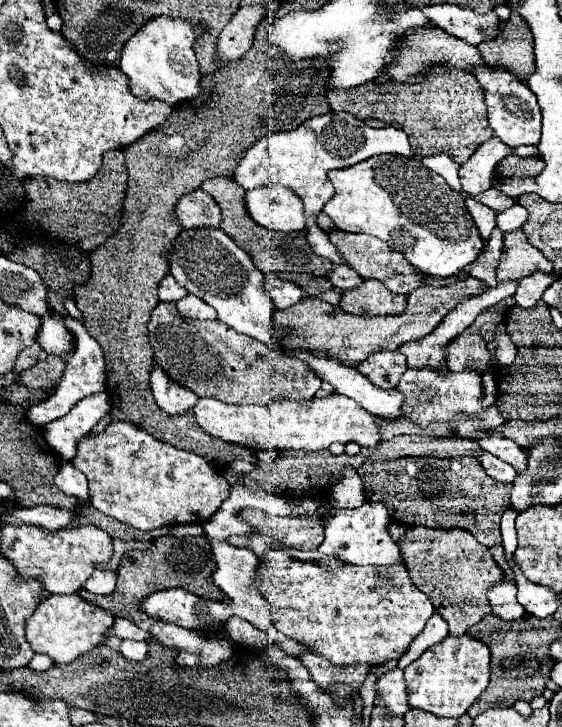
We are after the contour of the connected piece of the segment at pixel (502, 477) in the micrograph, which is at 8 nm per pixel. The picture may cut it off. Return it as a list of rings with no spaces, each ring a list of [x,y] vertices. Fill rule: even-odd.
[[[482,452],[480,458],[478,458],[478,462],[480,462],[480,466],[486,470],[486,474],[492,480],[498,480],[498,482],[514,482],[514,478],[516,478],[516,470],[508,462],[492,456],[490,452]]]

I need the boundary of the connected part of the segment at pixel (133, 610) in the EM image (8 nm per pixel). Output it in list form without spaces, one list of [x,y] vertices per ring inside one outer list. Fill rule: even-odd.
[[[162,536],[152,542],[152,548],[148,550],[132,550],[122,556],[120,568],[118,568],[118,584],[116,590],[110,596],[96,596],[86,590],[80,590],[78,594],[92,602],[98,604],[114,614],[124,614],[132,622],[140,622],[146,616],[140,612],[140,600],[150,596],[152,592],[158,590],[170,590],[170,588],[184,588],[200,598],[208,600],[224,600],[224,592],[212,582],[212,574],[216,570],[216,560],[212,554],[210,542],[200,536],[186,536],[186,538],[174,538],[174,536]]]

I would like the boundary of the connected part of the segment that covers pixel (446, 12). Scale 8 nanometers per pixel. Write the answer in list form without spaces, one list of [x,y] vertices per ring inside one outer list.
[[[452,4],[422,8],[422,12],[436,26],[440,26],[448,34],[452,34],[468,44],[488,42],[498,36],[500,18],[494,12],[476,14],[476,12],[468,12],[468,8],[456,8]]]

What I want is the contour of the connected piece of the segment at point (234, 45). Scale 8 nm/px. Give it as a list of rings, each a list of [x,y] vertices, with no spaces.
[[[258,4],[244,6],[234,14],[234,18],[222,30],[218,40],[218,58],[222,64],[238,60],[242,54],[250,50],[256,26],[260,24],[262,16],[264,16],[264,8]]]

